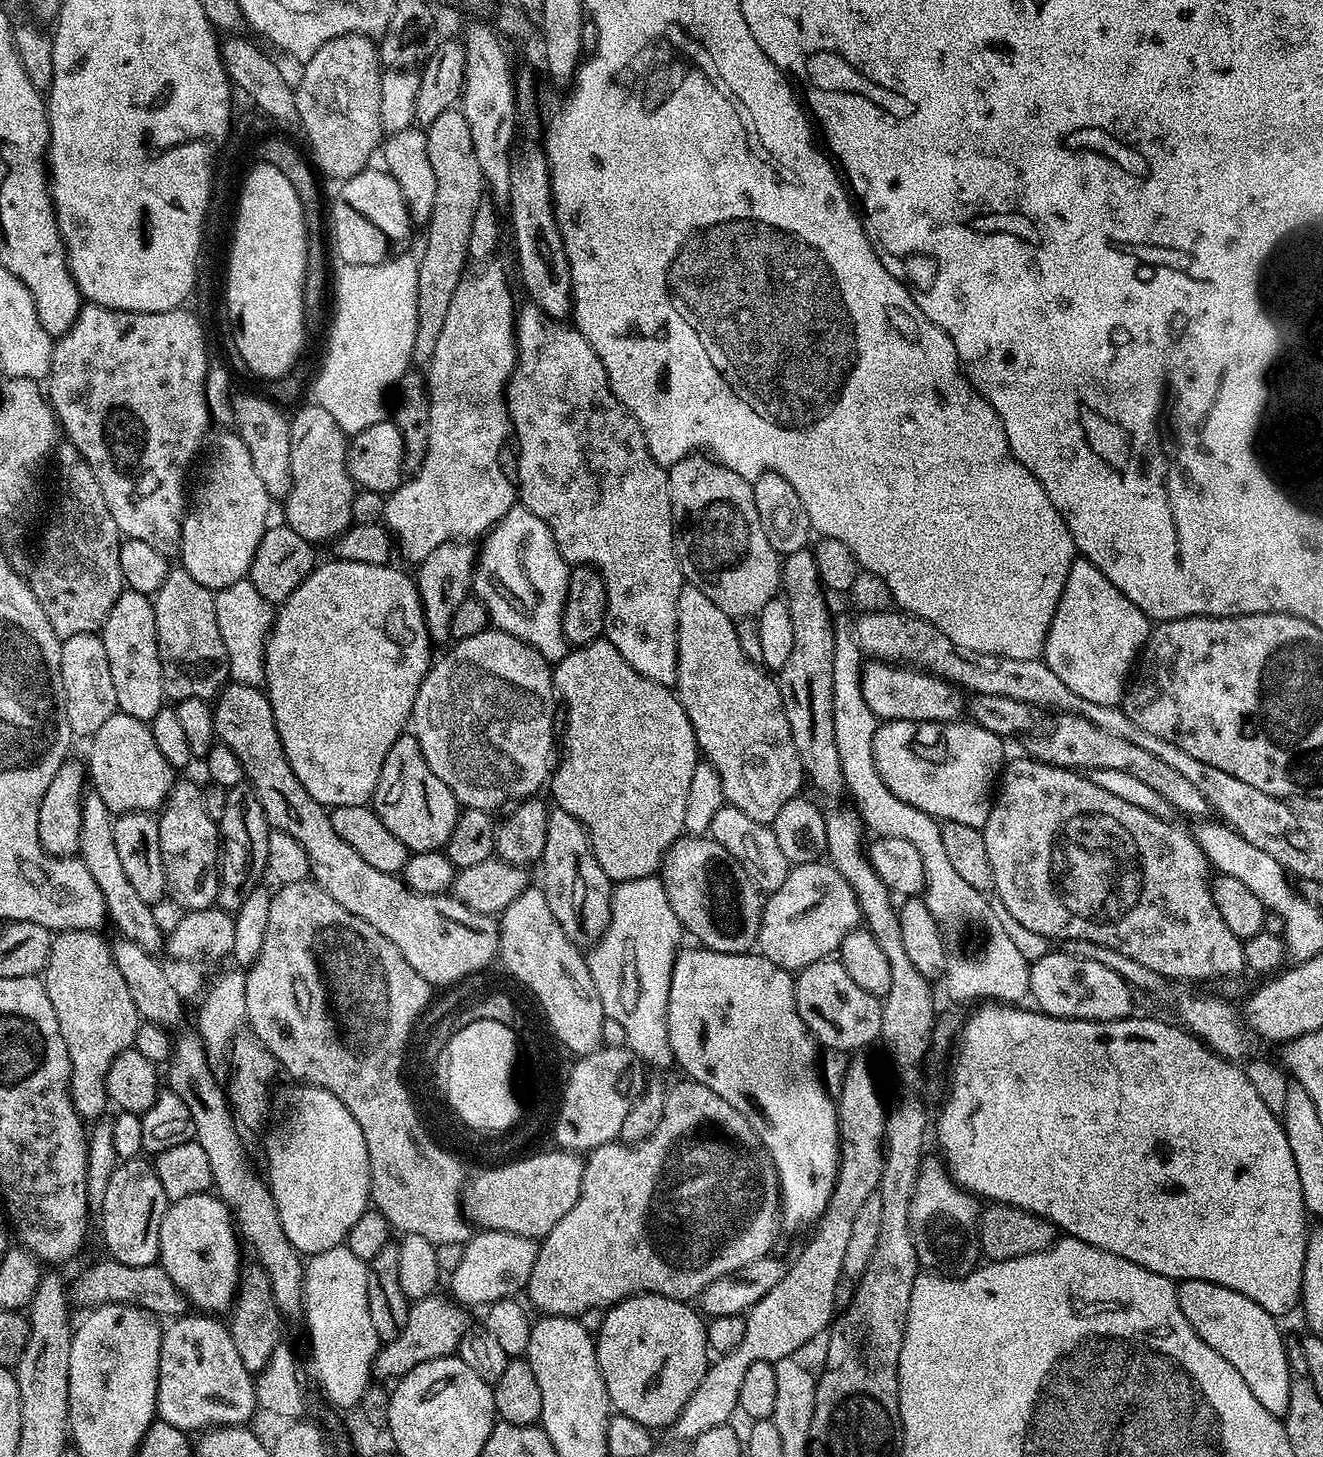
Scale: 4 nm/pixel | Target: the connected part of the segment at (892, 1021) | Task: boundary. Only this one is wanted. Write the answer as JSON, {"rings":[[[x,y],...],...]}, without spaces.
{"rings":[[[855,807],[832,808],[824,812],[826,822],[826,856],[832,865],[850,882],[854,894],[858,898],[863,923],[868,932],[882,946],[882,954],[890,962],[890,994],[882,997],[884,1017],[880,1031],[882,1042],[888,1046],[892,1055],[892,1064],[896,1067],[896,1076],[900,1084],[908,1092],[916,1092],[920,1088],[920,1063],[924,1060],[924,1047],[934,1040],[934,1029],[938,1023],[936,1017],[936,996],[932,993],[933,981],[928,980],[910,963],[902,942],[902,926],[897,905],[892,905],[893,893],[889,892],[886,882],[878,878],[878,874],[870,866],[866,855],[866,829],[860,813]]]}

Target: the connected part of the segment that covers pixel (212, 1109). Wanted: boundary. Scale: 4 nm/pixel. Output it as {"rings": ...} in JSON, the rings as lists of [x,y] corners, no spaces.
{"rings":[[[195,1031],[185,1036],[176,1036],[172,1055],[166,1061],[167,1087],[182,1102],[186,1102],[186,1110],[190,1110],[190,1118],[194,1122],[195,1139],[206,1150],[210,1158],[212,1183],[226,1203],[234,1217],[234,1223],[242,1237],[243,1243],[256,1251],[255,1261],[266,1270],[274,1290],[274,1302],[278,1306],[281,1317],[299,1317],[304,1307],[304,1266],[301,1253],[286,1238],[286,1230],[282,1230],[282,1222],[278,1218],[278,1206],[274,1206],[272,1191],[263,1179],[256,1177],[252,1164],[248,1161],[248,1152],[240,1141],[241,1129],[236,1123],[231,1104],[225,1089],[216,1081],[212,1073],[213,1065],[208,1059],[204,1043]]]}

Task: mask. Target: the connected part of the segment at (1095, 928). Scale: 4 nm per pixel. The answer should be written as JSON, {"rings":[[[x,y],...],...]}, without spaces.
{"rings":[[[1023,758],[1024,760],[1009,759],[1002,769],[1002,775],[998,781],[998,791],[995,793],[992,801],[992,809],[990,810],[990,818],[986,818],[984,827],[984,841],[986,842],[986,854],[990,854],[990,870],[994,874],[994,882],[992,887],[995,895],[1000,895],[1000,900],[1004,903],[1004,908],[1025,928],[1028,932],[1033,932],[1036,936],[1049,936],[1052,940],[1061,940],[1067,942],[1070,940],[1085,940],[1086,942],[1094,942],[1098,946],[1106,946],[1110,950],[1118,950],[1118,954],[1126,954],[1130,958],[1134,958],[1134,962],[1142,962],[1142,966],[1150,966],[1150,970],[1154,970],[1158,974],[1162,974],[1169,981],[1172,980],[1216,980],[1219,976],[1236,976],[1240,971],[1245,971],[1246,963],[1244,959],[1244,943],[1236,937],[1234,930],[1230,930],[1230,926],[1226,926],[1225,919],[1218,912],[1218,906],[1214,906],[1214,898],[1212,897],[1212,886],[1210,883],[1210,863],[1202,850],[1202,846],[1198,846],[1195,835],[1191,831],[1188,832],[1180,824],[1171,824],[1171,819],[1163,816],[1155,816],[1146,810],[1140,810],[1138,806],[1130,806],[1130,802],[1125,802],[1123,798],[1118,798],[1115,794],[1109,794],[1108,791],[1102,790],[1102,786],[1094,786],[1094,782],[1087,775],[1081,774],[1079,771],[1071,768],[1059,768],[1053,764],[1044,764],[1041,760],[1031,758]]]}

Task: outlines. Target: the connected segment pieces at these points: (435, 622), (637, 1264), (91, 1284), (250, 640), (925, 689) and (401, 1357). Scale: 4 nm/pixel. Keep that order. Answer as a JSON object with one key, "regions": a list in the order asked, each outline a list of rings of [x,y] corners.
{"regions":[[[[451,540],[438,550],[430,550],[426,558],[419,561],[417,572],[414,572],[416,589],[424,607],[424,621],[428,638],[433,645],[447,645],[450,640],[450,622],[454,622],[454,610],[469,599],[472,592],[472,574],[478,559],[478,548],[475,543]]],[[[683,1082],[677,1088],[673,1087],[669,1091],[666,1098],[666,1106],[664,1107],[664,1113],[662,1114],[662,1122],[658,1122],[658,1130],[654,1130],[654,1134],[650,1134],[645,1140],[641,1140],[636,1143],[628,1142],[613,1142],[610,1144],[603,1144],[597,1148],[593,1148],[591,1152],[587,1153],[586,1163],[584,1165],[584,1173],[582,1174],[582,1186],[580,1187],[580,1197],[578,1202],[574,1202],[574,1206],[570,1206],[570,1210],[566,1210],[566,1214],[561,1218],[556,1225],[550,1229],[548,1235],[543,1237],[542,1243],[536,1249],[536,1261],[534,1262],[534,1270],[530,1270],[530,1278],[528,1279],[528,1287],[526,1289],[526,1297],[528,1296],[527,1303],[531,1305],[533,1309],[537,1308],[537,1313],[545,1316],[571,1316],[578,1318],[586,1310],[591,1308],[609,1309],[613,1304],[618,1304],[620,1301],[626,1299],[628,1296],[634,1296],[640,1293],[651,1294],[654,1296],[665,1296],[671,1300],[683,1300],[685,1302],[692,1302],[701,1295],[704,1288],[710,1286],[716,1279],[722,1279],[724,1277],[731,1277],[733,1274],[740,1274],[745,1271],[746,1268],[751,1266],[752,1263],[758,1262],[759,1259],[767,1257],[773,1250],[772,1243],[776,1240],[776,1231],[781,1231],[782,1221],[780,1218],[780,1185],[776,1182],[776,1169],[768,1166],[766,1167],[765,1161],[759,1160],[756,1157],[757,1149],[751,1148],[748,1144],[755,1145],[757,1143],[754,1130],[750,1126],[750,1122],[746,1122],[746,1118],[742,1118],[742,1114],[738,1114],[738,1110],[734,1110],[734,1106],[730,1106],[730,1102],[726,1102],[722,1098],[718,1098],[718,1094],[714,1094],[714,1090],[710,1090],[706,1086],[695,1082]]],[[[103,1258],[92,1264],[76,1281],[70,1284],[70,1300],[81,1304],[84,1310],[100,1307],[101,1304],[133,1304],[144,1308],[157,1318],[179,1318],[189,1311],[188,1299],[170,1282],[170,1274],[158,1262],[150,1266],[126,1266],[111,1258]]],[[[247,578],[219,589],[215,597],[218,630],[222,634],[222,642],[226,642],[231,679],[238,684],[260,688],[264,683],[264,644],[268,640],[268,633],[272,631],[273,605],[262,598],[258,590],[254,590],[252,581]]],[[[869,659],[867,663],[868,665],[863,665],[860,668],[862,698],[866,698],[866,706],[870,706],[870,710],[876,716],[877,721],[913,720],[914,722],[922,722],[923,720],[942,720],[956,722],[961,719],[966,708],[966,700],[965,697],[960,697],[962,692],[957,685],[949,684],[942,677],[933,676],[932,673],[919,668],[910,668],[899,664],[885,664],[883,660],[874,659]]],[[[433,1294],[425,1300],[415,1301],[408,1309],[408,1317],[400,1336],[387,1341],[376,1353],[374,1372],[377,1377],[391,1381],[405,1376],[414,1366],[430,1362],[434,1358],[453,1355],[460,1347],[462,1334],[470,1327],[470,1320],[463,1307],[457,1306],[447,1295]]]]}

